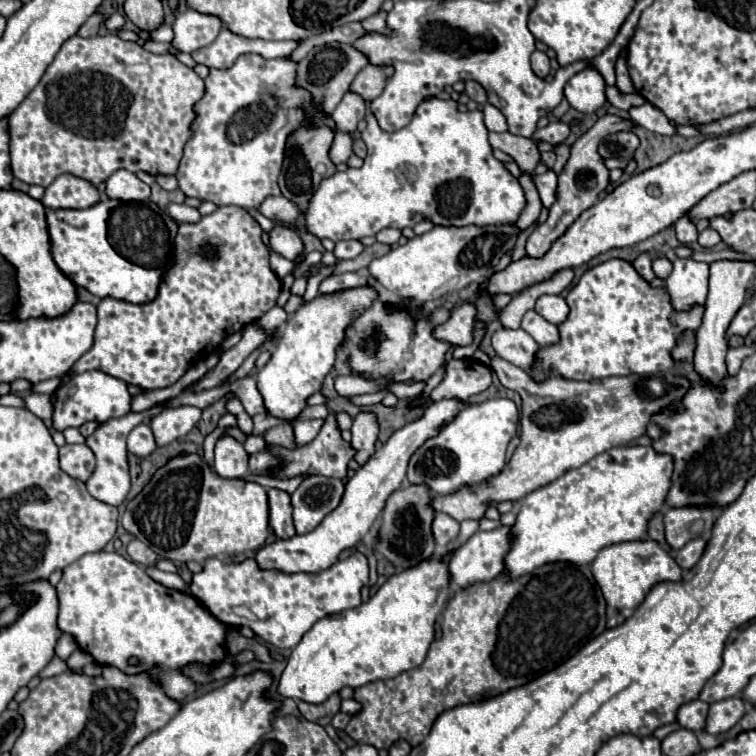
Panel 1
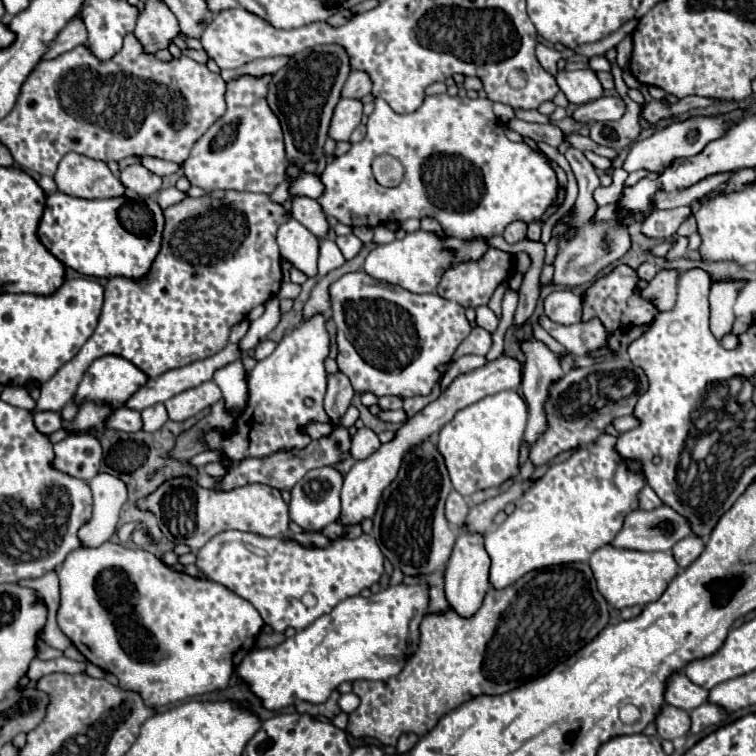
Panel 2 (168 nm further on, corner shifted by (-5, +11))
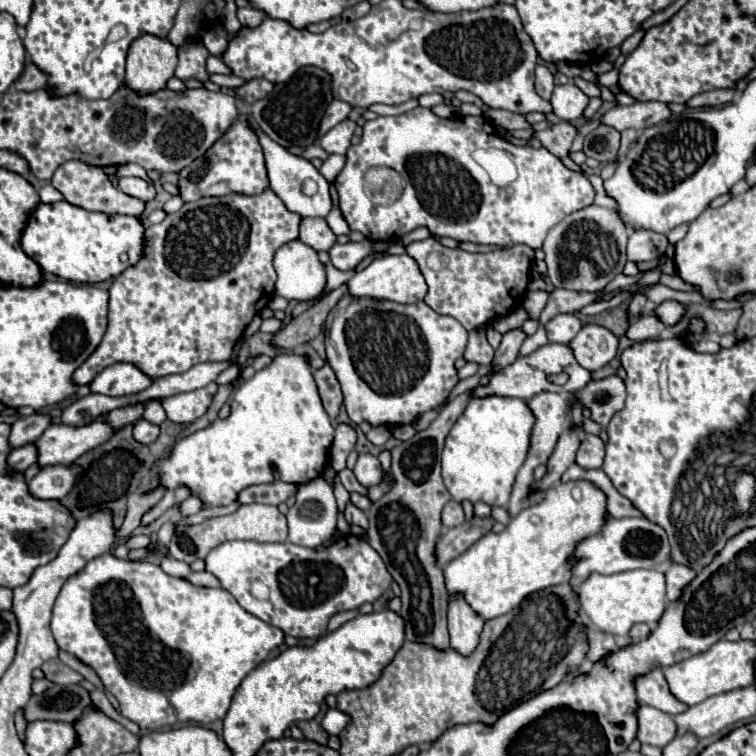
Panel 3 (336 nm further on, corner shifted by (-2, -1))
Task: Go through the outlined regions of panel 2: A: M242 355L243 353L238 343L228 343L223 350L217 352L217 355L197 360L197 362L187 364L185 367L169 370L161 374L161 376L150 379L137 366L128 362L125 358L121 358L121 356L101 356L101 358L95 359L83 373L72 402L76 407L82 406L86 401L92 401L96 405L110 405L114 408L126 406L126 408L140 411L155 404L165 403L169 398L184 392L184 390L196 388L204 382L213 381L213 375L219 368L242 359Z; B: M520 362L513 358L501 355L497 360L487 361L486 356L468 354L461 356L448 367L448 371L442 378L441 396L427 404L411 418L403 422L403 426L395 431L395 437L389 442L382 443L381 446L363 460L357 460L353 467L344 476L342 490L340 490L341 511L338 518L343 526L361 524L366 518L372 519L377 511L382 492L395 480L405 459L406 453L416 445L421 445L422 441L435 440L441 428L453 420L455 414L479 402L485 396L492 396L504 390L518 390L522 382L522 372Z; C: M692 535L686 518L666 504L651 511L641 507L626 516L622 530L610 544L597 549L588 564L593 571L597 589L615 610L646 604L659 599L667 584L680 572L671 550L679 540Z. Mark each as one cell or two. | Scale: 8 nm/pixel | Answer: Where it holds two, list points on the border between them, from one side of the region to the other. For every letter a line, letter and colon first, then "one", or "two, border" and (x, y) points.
A: two, border (147, 378), (125, 402), (125, 405)
B: two, border (487, 363), (467, 373), (457, 375), (443, 388)
C: two, border (610, 543), (627, 550), (670, 551)

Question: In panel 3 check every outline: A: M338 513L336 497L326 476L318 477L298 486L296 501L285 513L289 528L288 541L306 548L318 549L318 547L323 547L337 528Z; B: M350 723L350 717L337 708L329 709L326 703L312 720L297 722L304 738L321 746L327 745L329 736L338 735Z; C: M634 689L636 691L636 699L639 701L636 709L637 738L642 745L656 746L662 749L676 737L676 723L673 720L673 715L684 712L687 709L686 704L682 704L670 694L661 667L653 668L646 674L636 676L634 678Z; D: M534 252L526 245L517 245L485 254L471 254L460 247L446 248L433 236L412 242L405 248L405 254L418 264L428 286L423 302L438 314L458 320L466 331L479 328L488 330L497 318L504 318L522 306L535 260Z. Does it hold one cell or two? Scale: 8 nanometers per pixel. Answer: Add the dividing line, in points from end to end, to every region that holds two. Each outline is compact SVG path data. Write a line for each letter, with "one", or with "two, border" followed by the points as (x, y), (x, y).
A: one
B: two, border (329, 709), (322, 716), (320, 722), (321, 727), (329, 735)
C: two, border (639, 703), (646, 703), (672, 715)
D: one

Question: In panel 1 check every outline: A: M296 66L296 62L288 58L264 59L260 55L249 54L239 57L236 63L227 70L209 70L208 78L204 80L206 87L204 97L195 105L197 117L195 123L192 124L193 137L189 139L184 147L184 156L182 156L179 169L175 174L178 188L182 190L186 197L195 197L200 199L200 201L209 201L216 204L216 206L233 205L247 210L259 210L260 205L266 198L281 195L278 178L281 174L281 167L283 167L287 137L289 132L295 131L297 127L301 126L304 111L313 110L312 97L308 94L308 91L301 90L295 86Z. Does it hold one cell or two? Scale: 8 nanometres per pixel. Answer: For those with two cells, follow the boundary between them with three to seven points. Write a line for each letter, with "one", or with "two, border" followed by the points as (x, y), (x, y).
A: one

